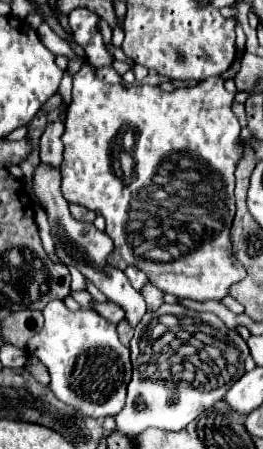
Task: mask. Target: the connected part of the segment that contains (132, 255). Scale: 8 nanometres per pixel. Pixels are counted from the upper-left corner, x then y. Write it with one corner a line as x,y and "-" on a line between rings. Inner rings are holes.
81,66
81,70
73,76
73,96
71,96
71,104
67,108
67,118
65,118
65,134
63,134
63,144
65,144
65,152
63,152
63,196
67,198
67,202
73,204
81,204
87,206
89,210
95,210
99,214
103,214
107,228
105,234
115,242
115,252
109,258
113,266
117,266
119,270
123,270
125,266
137,266
141,272
147,274
149,282
155,284
159,290
175,294
179,298
191,298
191,300
221,300
223,296
229,294
229,286
243,280
245,278
245,268
235,260
233,252
231,252
231,242
229,242
229,228
235,216
235,170
237,170
237,162
243,156
243,142
241,142
241,126
235,118
235,114
231,112
231,104
233,104
233,94
225,90
223,86
223,78
207,78
191,88
175,88
173,92
163,92
157,86
131,86
131,88
123,88
123,84
105,84
99,78
95,78
93,68
91,66
-
123,122
131,122
131,126
137,130
137,140
135,146
127,156
127,160
123,158
123,164
127,164
125,168
115,168
115,156
121,156
123,152
115,152
115,136
121,130
-
171,176
183,176
183,182
193,182
193,190
181,190
179,180
173,180
-
181,234
187,234
191,238
189,242
183,242

